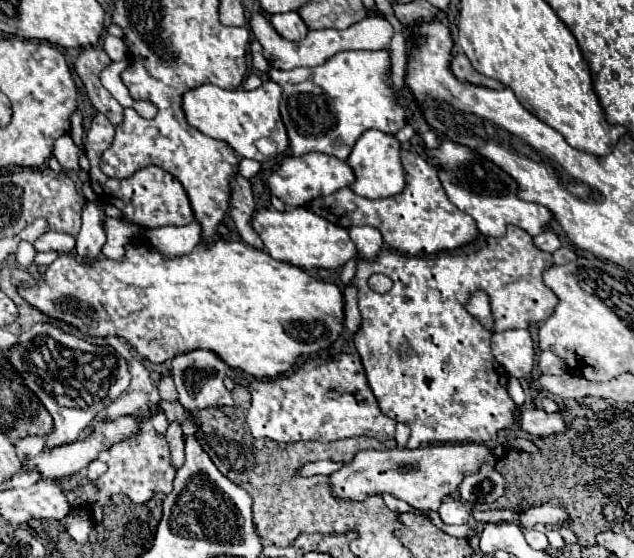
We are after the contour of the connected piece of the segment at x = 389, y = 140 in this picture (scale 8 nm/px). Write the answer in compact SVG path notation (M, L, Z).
M367 130L361 134L357 144L353 146L347 164L355 172L355 182L351 190L365 198L387 198L399 194L405 188L405 174L401 166L401 142L393 134L385 134L381 130Z

